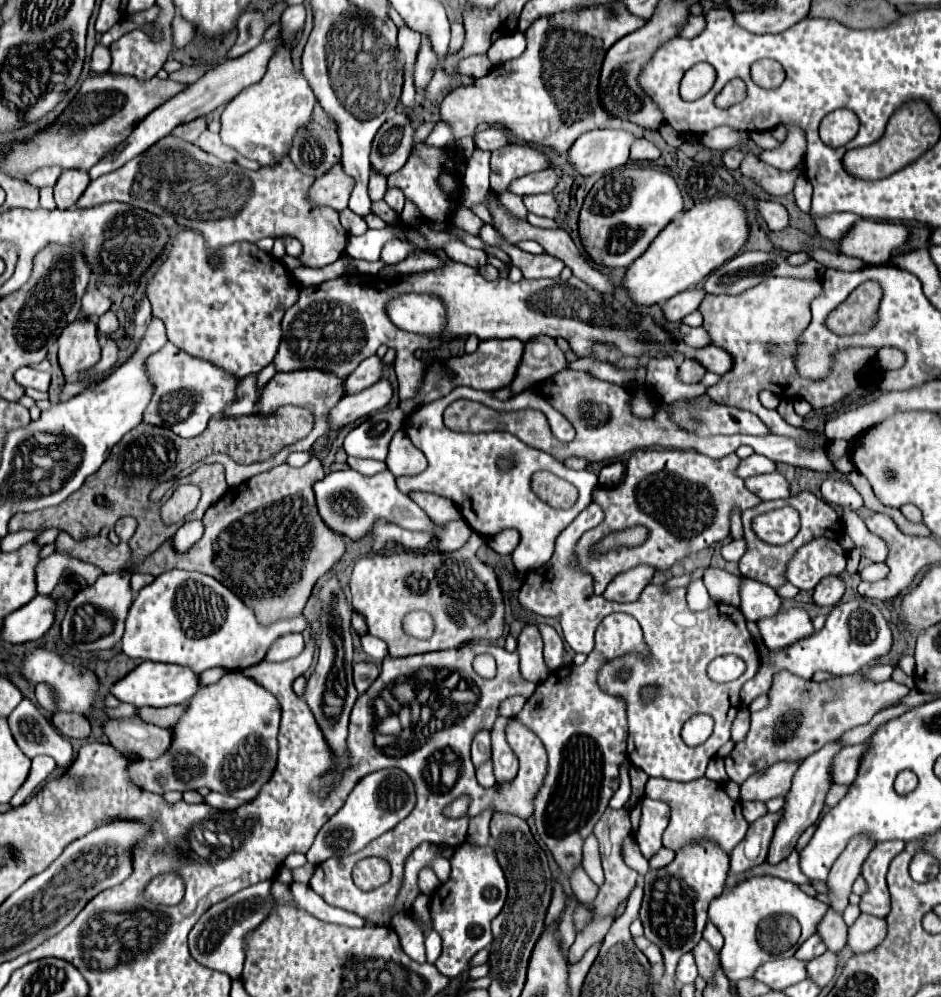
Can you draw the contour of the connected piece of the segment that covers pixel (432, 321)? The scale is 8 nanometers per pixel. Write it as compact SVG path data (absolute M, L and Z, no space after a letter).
M402 295L388 303L388 315L406 331L436 337L444 329L446 309L444 303L432 295Z

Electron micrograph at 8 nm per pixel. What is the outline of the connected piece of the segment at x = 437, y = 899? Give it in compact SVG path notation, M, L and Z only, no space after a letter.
M464 843L456 847L452 855L452 873L446 883L442 883L434 895L430 897L430 915L432 915L432 927L442 937L442 953L438 961L434 963L440 973L446 977L458 977L462 971L468 971L468 961L486 945L492 943L492 931L490 921L500 913L506 901L506 877L496 861L492 847L476 847L470 843Z

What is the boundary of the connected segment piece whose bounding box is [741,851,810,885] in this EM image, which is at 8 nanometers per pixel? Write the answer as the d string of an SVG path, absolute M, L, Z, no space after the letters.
M792 851L792 855L788 855L784 861L780 861L778 865L770 865L770 863L763 863L741 875L742 879L749 879L753 876L772 875L788 879L796 885L800 883L810 883L810 879L800 871L800 857L798 851Z

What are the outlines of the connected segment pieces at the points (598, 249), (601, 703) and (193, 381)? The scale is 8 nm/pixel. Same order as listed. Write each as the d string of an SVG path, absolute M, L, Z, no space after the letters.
M614 169L606 175L602 175L590 193L584 199L584 205L580 209L578 217L578 233L582 247L586 249L592 263L602 267L628 267L634 259L638 259L648 245L652 243L652 237L656 237L678 213L682 213L684 201L680 195L680 189L672 175L658 171L658 169Z
M628 613L608 615L596 629L596 649L586 663L572 663L552 671L526 701L522 717L518 715L542 739L548 751L548 777L534 801L534 821L542 841L566 875L582 863L582 843L616 793L620 767L628 761L626 705L622 699L600 691L596 673L604 661L630 651L646 651L640 625Z
M166 343L160 351L152 353L146 361L146 369L152 379L154 393L142 421L148 425L168 427L178 433L178 437L196 437L206 429L208 419L220 415L234 401L234 389L238 383L234 377L204 359L190 357L172 343Z

